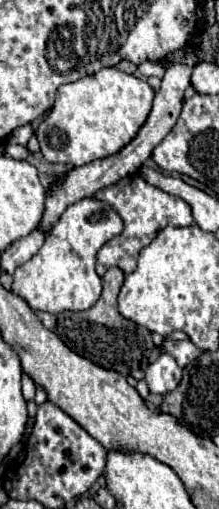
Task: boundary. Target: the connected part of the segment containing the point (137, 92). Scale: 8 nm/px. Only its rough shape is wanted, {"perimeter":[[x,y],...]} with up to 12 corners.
{"perimeter":[[106,67],[60,85],[36,129],[44,159],[80,167],[128,145],[146,81]]}

